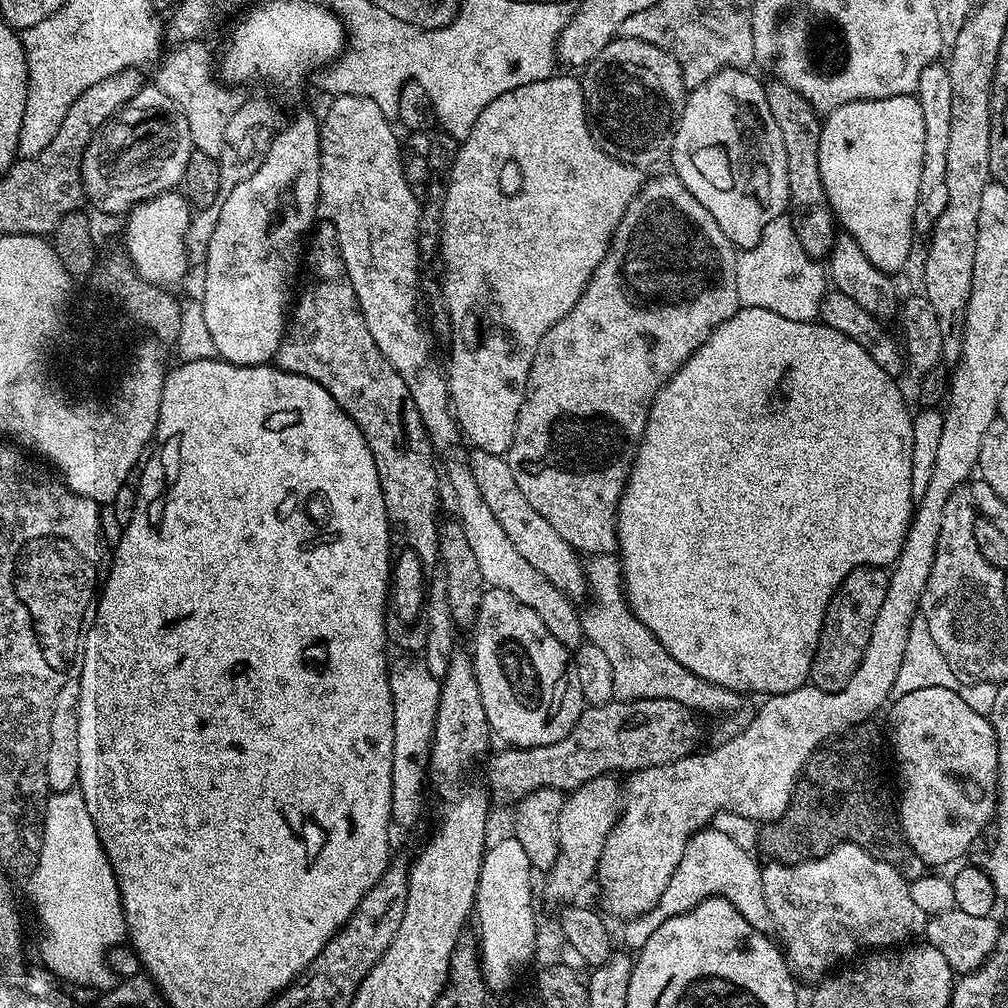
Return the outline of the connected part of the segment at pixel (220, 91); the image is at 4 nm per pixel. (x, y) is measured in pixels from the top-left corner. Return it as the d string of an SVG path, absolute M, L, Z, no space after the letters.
M189 42L172 50L176 52L170 53L165 58L154 84L176 103L182 114L186 114L193 149L216 158L219 157L224 145L226 122L234 118L234 110L240 107L242 100L232 93L235 91L231 87L225 86L219 79L212 80L214 60L212 64L207 50L202 45L200 42Z

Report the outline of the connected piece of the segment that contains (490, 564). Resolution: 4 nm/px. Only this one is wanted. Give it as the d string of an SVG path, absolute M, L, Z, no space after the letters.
M467 459L450 461L446 480L447 483L448 480L452 483L452 488L456 491L455 519L466 534L466 542L470 542L470 547L474 549L485 585L488 588L506 590L514 594L514 598L518 598L522 606L530 606L530 610L534 610L534 614L542 618L542 626L546 626L546 630L550 630L550 634L554 634L554 638L558 638L558 642L562 642L564 648L575 650L579 644L583 645L585 643L584 622L577 605L568 596L562 594L550 582L550 578L538 574L538 570L534 570L534 566L530 566L530 562L526 562L526 558L522 558L518 550L514 550L514 542L506 538L506 530L502 530L490 506L486 506L486 501L482 498L482 490L478 490L478 482L474 478L472 467L468 465Z

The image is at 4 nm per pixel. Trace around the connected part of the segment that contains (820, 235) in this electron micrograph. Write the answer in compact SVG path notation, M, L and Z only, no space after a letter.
M772 78L764 84L766 102L770 102L770 114L778 122L782 133L782 146L786 146L786 186L788 207L786 215L792 221L794 234L802 242L802 250L811 260L823 261L832 255L832 247L838 235L836 216L832 213L830 198L826 198L826 186L822 186L822 170L818 170L818 142L820 141L821 113L817 112L802 94L786 82Z

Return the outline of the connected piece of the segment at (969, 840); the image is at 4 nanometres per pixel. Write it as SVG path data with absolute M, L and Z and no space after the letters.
M946 686L910 690L910 694L895 697L887 712L890 748L896 751L900 776L904 779L904 793L898 796L898 815L904 836L925 865L948 864L971 850L972 843L983 834L987 824L989 827L993 823L996 814L996 783L1000 775L998 742L991 719L966 706L956 689Z

